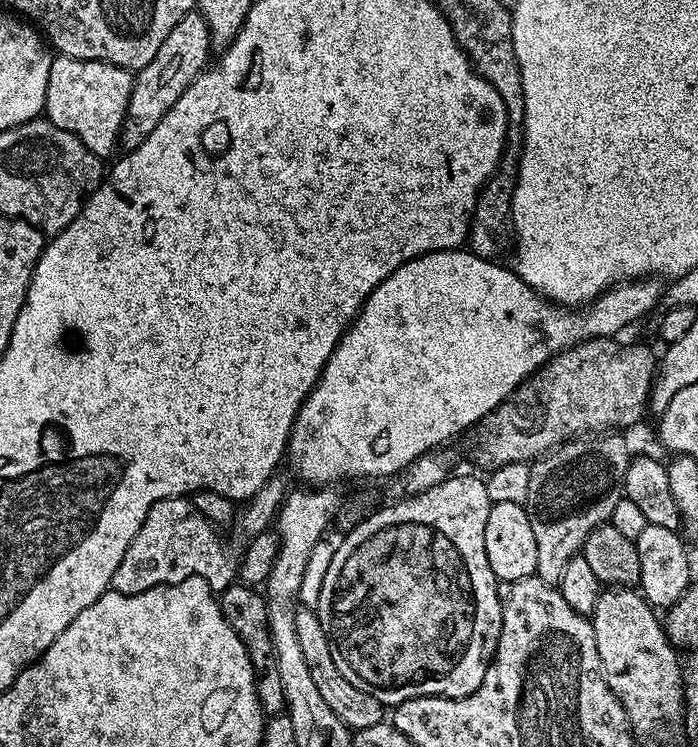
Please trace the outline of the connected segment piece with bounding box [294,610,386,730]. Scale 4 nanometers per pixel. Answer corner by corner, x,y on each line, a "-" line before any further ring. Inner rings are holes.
312,610
297,611
294,630
298,630
298,642
302,645
302,655
306,657
306,666
310,666
310,678
314,678
314,686
318,686
318,694
322,694
322,702
326,702
326,706
330,706
330,710
334,710
334,714
342,718
342,722
349,730
369,728
381,723
386,716
385,705
380,704
378,698
358,690
358,686
350,686
350,682
342,678
338,666
334,666
334,658
330,654
330,642
326,638
326,630
322,630
319,615

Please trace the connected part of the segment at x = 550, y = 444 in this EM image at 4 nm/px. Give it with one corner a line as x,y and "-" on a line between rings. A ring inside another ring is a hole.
589,338
581,342
581,344
573,344
571,348
566,348
556,356
553,356
543,368
537,368
511,397
499,404
493,412
485,416
479,424
475,425
476,432
476,460
484,467
484,470
493,468
501,468
510,462
522,462
523,464
535,461
537,458
547,456
553,448
560,447
561,444
568,443
569,440
587,437
589,434
608,434
613,430
624,430
620,428
628,428
631,424
636,424
644,416
644,408
649,407
650,397
652,395
652,385
658,375
658,360
648,348
643,348
640,344
632,344
629,348
619,348
617,341
612,338

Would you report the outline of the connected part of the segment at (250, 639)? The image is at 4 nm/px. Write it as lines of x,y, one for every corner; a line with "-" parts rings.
234,582
225,592
219,593
218,599
226,622
230,622
230,626
234,626
238,638
242,638
250,662
256,671
256,693
260,708
264,711
265,717
281,715
285,711
286,705
282,690
282,678
272,650
272,635
268,629
268,602
265,593
244,583

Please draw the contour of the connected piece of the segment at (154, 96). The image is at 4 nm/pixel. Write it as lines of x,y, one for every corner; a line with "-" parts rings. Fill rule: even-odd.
199,11
187,12
166,34
166,42
158,46
158,54
150,58
145,68
135,73
132,81
132,93
128,103
128,116
124,119
124,130
122,133
122,144
125,149
137,148
145,138
166,118
168,111
182,98
182,94
196,80
197,76
204,71
208,60
208,48
213,47
212,32
208,29
208,23

